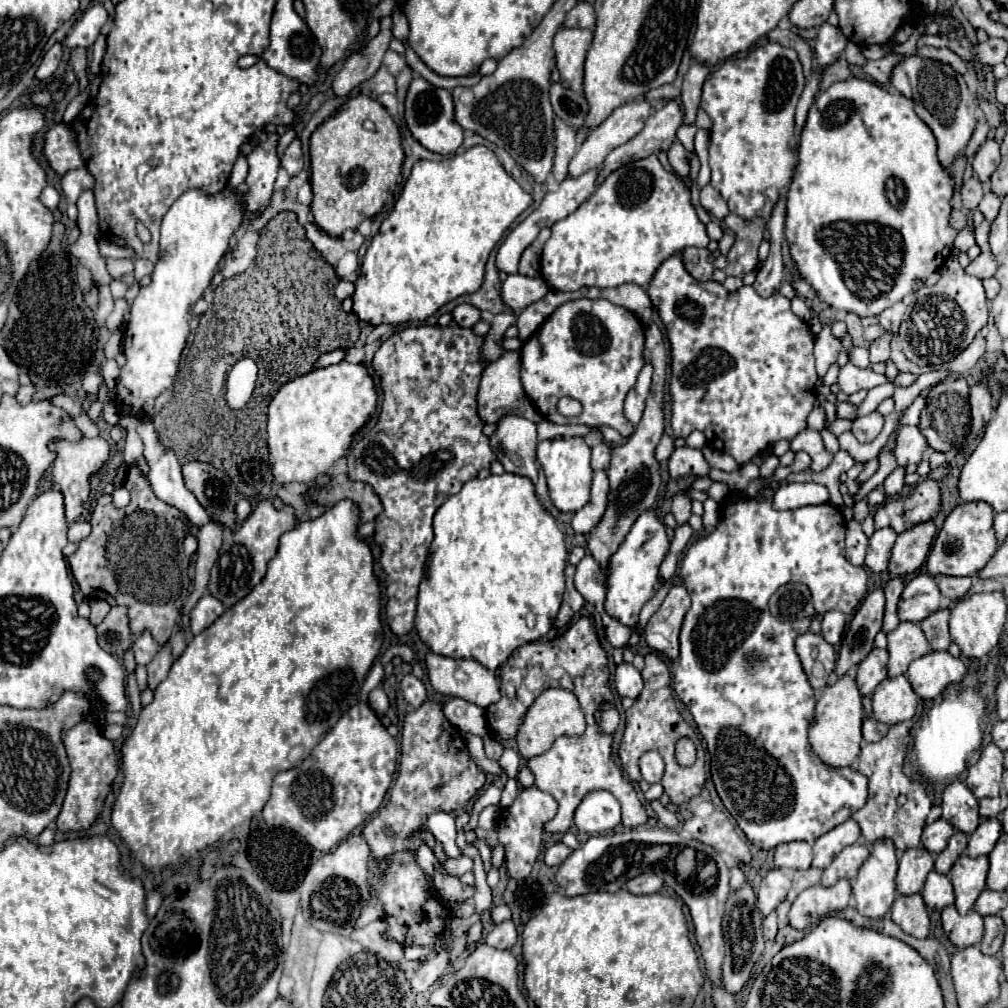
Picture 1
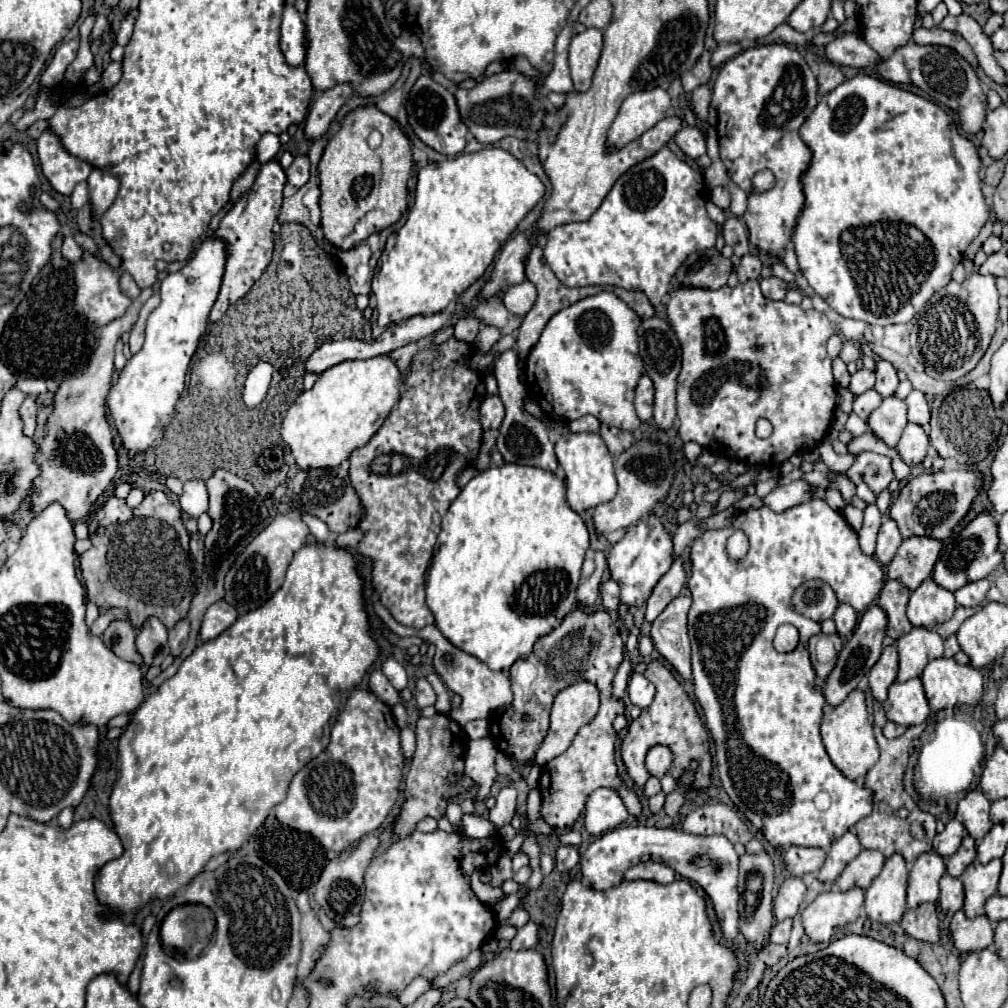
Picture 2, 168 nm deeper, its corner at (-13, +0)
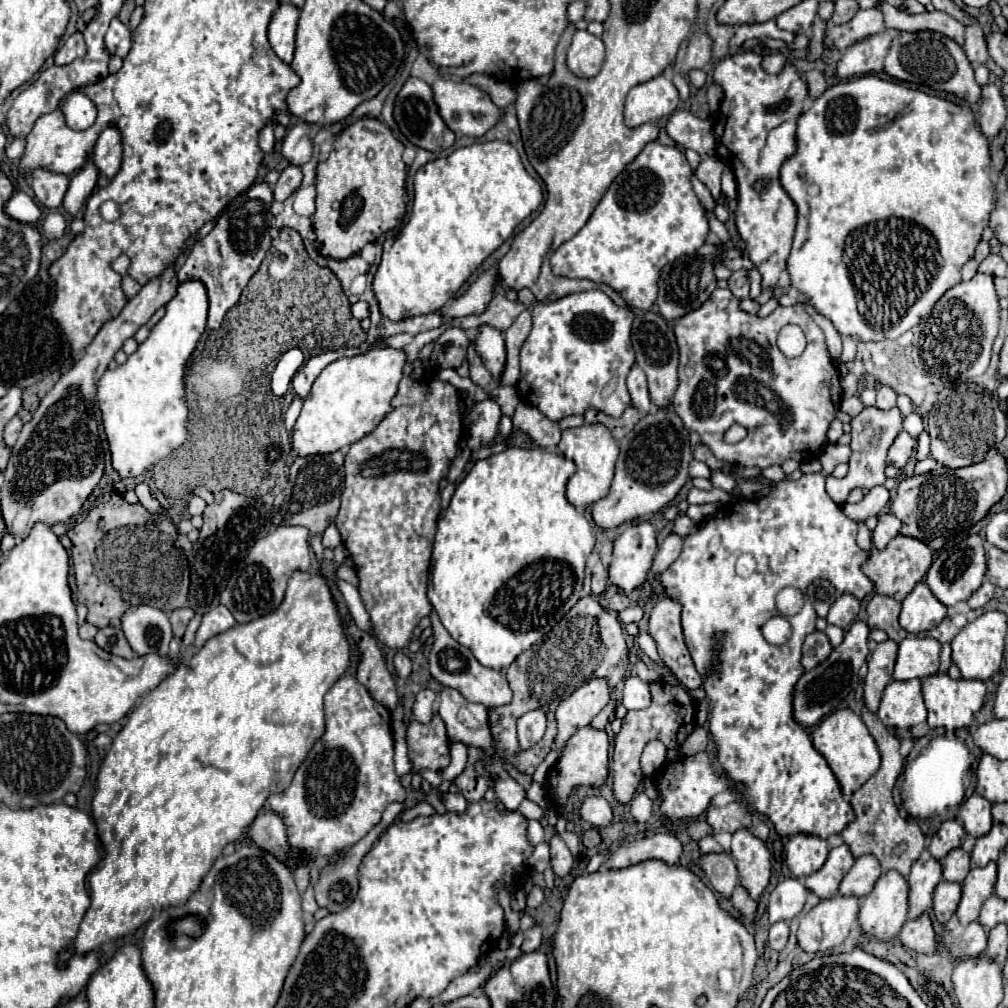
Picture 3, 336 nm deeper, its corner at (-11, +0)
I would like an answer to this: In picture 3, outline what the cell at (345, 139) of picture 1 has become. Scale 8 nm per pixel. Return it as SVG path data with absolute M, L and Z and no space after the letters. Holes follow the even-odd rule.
M360 118L352 122L344 132L334 140L334 148L324 162L316 168L316 214L314 214L314 232L318 228L320 254L346 260L360 252L368 242L374 242L386 230L392 230L402 224L406 216L404 202L404 182L406 182L406 164L402 162L402 142L392 134L392 130L378 118Z

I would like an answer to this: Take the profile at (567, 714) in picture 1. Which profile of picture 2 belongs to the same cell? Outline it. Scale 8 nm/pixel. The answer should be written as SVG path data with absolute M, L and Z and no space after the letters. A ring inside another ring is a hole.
M576 682L576 684L568 686L568 688L564 688L554 700L554 706L552 706L552 712L550 712L550 730L548 730L548 736L544 738L542 746L536 752L536 764L544 766L552 758L566 752L568 746L572 744L576 732L598 714L598 708L600 708L600 694L598 694L598 688L594 684Z

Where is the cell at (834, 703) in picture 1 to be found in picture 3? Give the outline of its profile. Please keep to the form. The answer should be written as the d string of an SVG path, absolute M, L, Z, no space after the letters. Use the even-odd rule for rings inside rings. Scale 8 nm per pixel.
M840 708L840 710L834 710L832 714L828 714L822 720L822 724L818 724L812 730L812 744L826 758L826 762L832 768L834 776L838 778L846 798L850 798L850 794L856 792L878 770L878 764L880 764L878 746L876 746L874 738L870 736L860 714L856 714L850 708Z

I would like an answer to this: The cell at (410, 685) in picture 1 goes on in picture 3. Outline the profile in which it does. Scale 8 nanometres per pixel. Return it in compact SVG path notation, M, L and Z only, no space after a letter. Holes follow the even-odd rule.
M424 688L416 694L416 702L412 708L412 714L418 722L428 722L432 718L432 708L434 708L434 700L436 700L436 692L430 688Z

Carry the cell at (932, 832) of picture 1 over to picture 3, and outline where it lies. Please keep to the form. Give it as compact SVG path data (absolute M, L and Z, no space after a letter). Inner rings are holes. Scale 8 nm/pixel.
M946 820L940 830L934 834L930 846L928 846L928 852L932 858L936 860L942 860L950 850L958 848L962 844L962 838L964 838L964 828L960 822L956 820Z

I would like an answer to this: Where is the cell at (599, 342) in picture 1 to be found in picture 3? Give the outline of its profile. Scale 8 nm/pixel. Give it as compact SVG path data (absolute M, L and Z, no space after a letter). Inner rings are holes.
M590 290L564 296L556 302L536 302L532 308L532 332L520 350L520 400L532 404L550 420L562 420L566 416L586 414L586 410L602 410L608 416L620 418L630 406L630 394L626 388L626 376L634 366L634 350L630 344L630 326L634 320L632 310L616 306L604 292Z

